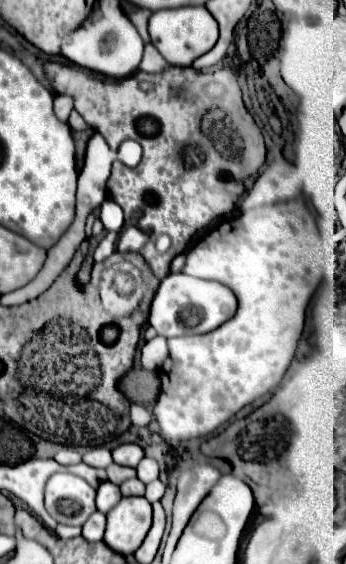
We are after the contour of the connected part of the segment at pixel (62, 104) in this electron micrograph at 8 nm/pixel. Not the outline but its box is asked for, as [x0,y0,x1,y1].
[55,94,73,122]

